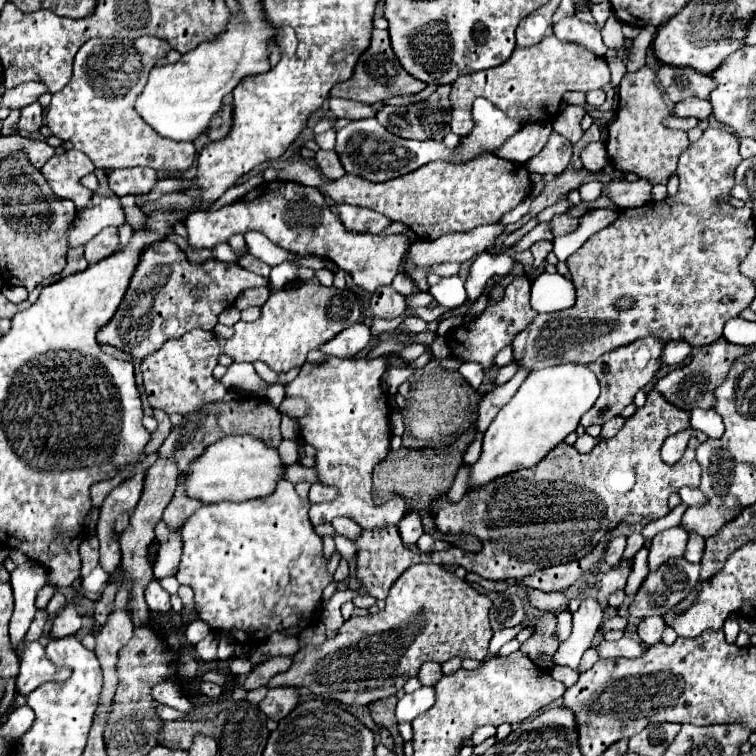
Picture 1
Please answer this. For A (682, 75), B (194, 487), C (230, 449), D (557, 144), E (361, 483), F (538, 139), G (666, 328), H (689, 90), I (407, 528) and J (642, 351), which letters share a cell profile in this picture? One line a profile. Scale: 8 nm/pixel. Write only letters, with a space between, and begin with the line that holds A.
A H
B C
D
E
F
G
I
J

